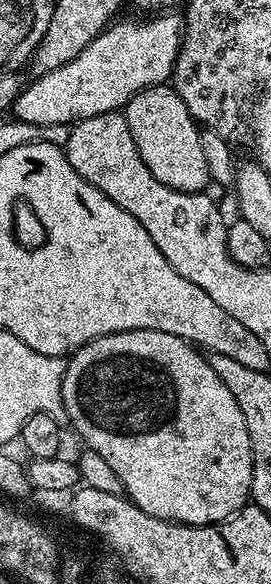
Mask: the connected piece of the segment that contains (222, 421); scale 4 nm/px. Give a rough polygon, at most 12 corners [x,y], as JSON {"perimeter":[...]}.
{"perimeter":[[194,343],[66,361],[68,425],[129,501],[211,526],[250,501],[247,420]]}

